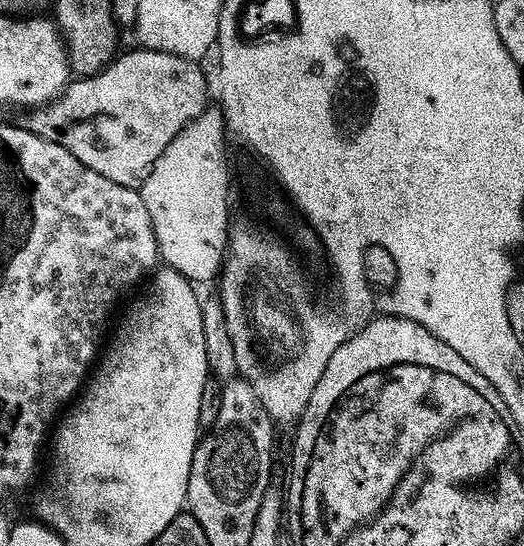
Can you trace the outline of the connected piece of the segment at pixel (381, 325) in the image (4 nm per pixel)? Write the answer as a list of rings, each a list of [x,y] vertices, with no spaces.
[[[390,317],[375,318],[368,326],[361,327],[359,334],[353,335],[352,338],[351,335],[344,337],[343,343],[337,348],[337,352],[333,352],[333,356],[329,356],[329,364],[325,364],[325,372],[321,372],[321,380],[317,380],[317,384],[313,388],[311,395],[314,396],[315,400],[319,398],[323,402],[331,402],[361,372],[367,372],[367,370],[373,370],[377,366],[391,364],[397,360],[399,362],[409,360],[409,362],[433,364],[435,368],[441,368],[441,370],[447,370],[455,376],[461,376],[463,380],[473,384],[479,392],[483,392],[489,400],[493,394],[499,394],[497,388],[493,388],[493,384],[489,384],[489,380],[485,380],[485,376],[481,376],[481,372],[477,372],[477,368],[473,368],[473,364],[461,360],[461,356],[457,356],[457,352],[453,352],[453,348],[449,348],[449,344],[437,340],[437,336],[433,336],[433,332],[421,328],[421,324],[417,324],[408,318]]]

